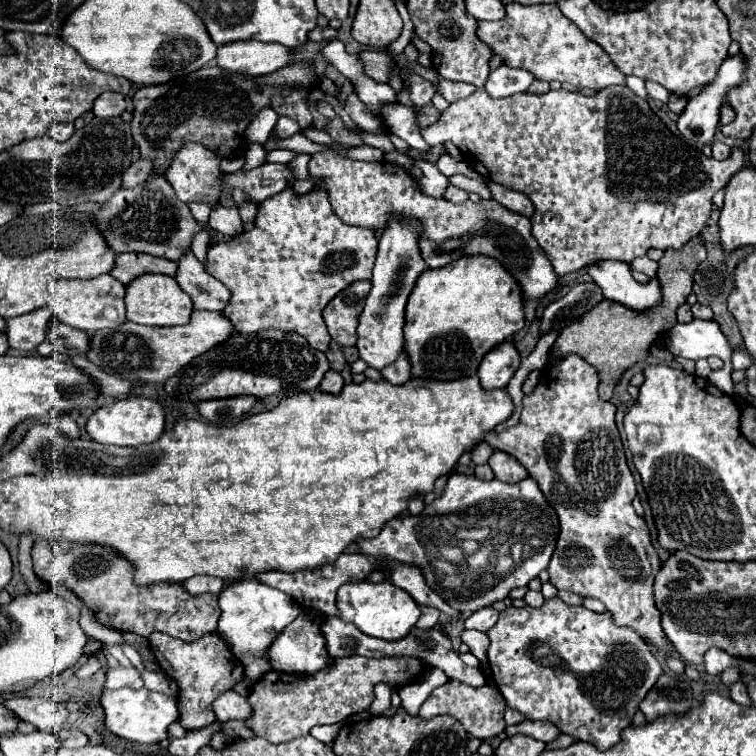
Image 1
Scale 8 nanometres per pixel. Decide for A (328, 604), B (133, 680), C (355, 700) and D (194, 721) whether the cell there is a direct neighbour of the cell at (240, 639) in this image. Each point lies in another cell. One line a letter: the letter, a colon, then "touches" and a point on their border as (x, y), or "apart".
A: touches (280, 590)
B: apart
C: touches (263, 675)
D: touches (232, 651)

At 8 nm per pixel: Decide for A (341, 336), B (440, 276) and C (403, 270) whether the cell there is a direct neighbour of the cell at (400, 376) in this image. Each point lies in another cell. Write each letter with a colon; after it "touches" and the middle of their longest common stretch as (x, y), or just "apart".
A: apart
B: touches (409, 363)
C: touches (393, 362)

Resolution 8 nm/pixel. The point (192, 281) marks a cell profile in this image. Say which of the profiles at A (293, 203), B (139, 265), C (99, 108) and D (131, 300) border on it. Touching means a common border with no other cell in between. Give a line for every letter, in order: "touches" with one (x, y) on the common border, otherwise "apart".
A: touches (220, 282)
B: touches (176, 269)
C: apart
D: touches (185, 292)

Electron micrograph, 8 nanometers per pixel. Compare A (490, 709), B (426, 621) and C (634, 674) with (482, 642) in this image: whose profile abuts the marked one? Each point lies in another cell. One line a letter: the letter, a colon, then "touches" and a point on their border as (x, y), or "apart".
A: apart
B: apart
C: touches (488, 646)

